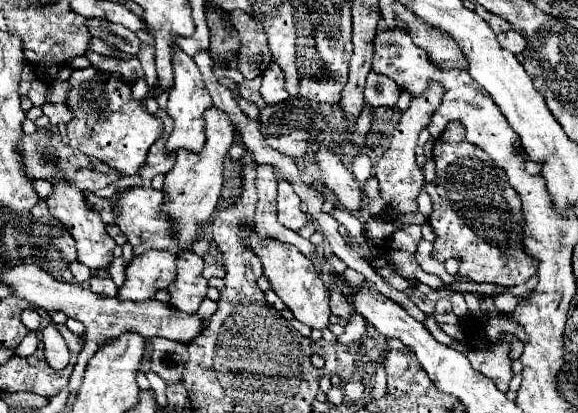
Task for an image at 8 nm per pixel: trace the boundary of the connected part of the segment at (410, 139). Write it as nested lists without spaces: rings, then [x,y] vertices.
[[[432,84],[432,88],[428,88],[428,92],[424,92],[424,96],[412,98],[412,104],[406,112],[402,112],[400,124],[392,134],[390,146],[384,152],[384,156],[378,160],[376,168],[374,168],[374,176],[378,178],[380,184],[380,196],[382,200],[386,200],[386,206],[392,206],[396,210],[394,218],[390,218],[392,222],[400,222],[400,218],[404,214],[412,214],[418,212],[417,198],[424,184],[424,170],[416,164],[416,146],[418,146],[418,134],[422,128],[428,126],[432,112],[440,106],[444,90],[440,88],[440,84]]]

